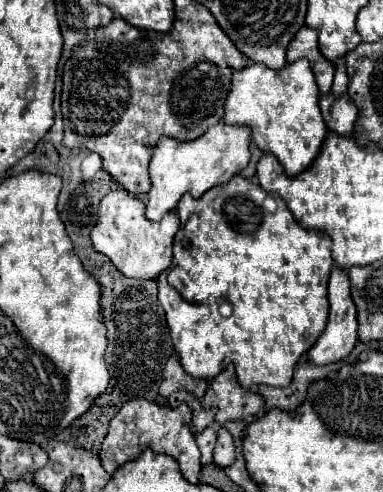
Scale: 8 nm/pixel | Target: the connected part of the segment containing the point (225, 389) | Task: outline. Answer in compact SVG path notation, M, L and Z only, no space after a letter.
M229 364L219 376L209 382L209 388L203 396L203 406L217 408L215 422L225 424L229 420L243 420L255 416L263 410L263 398L239 386L235 368Z

